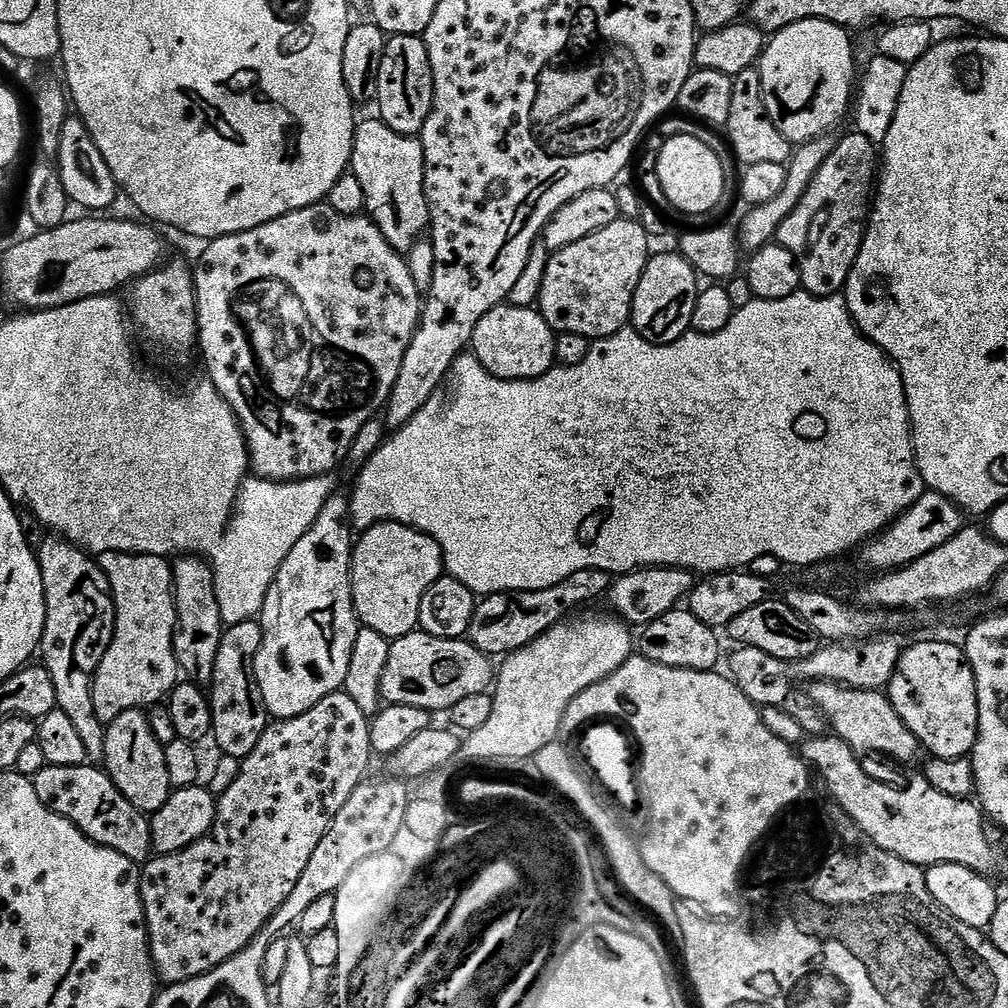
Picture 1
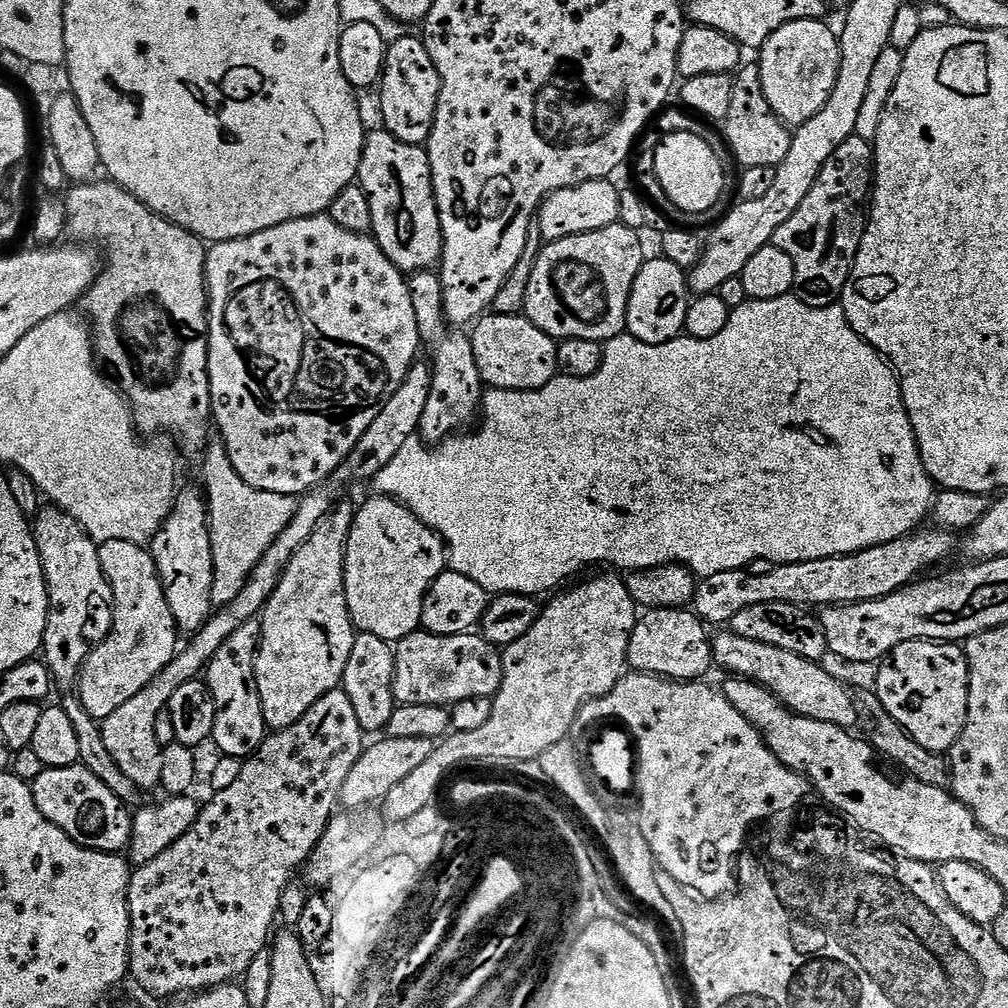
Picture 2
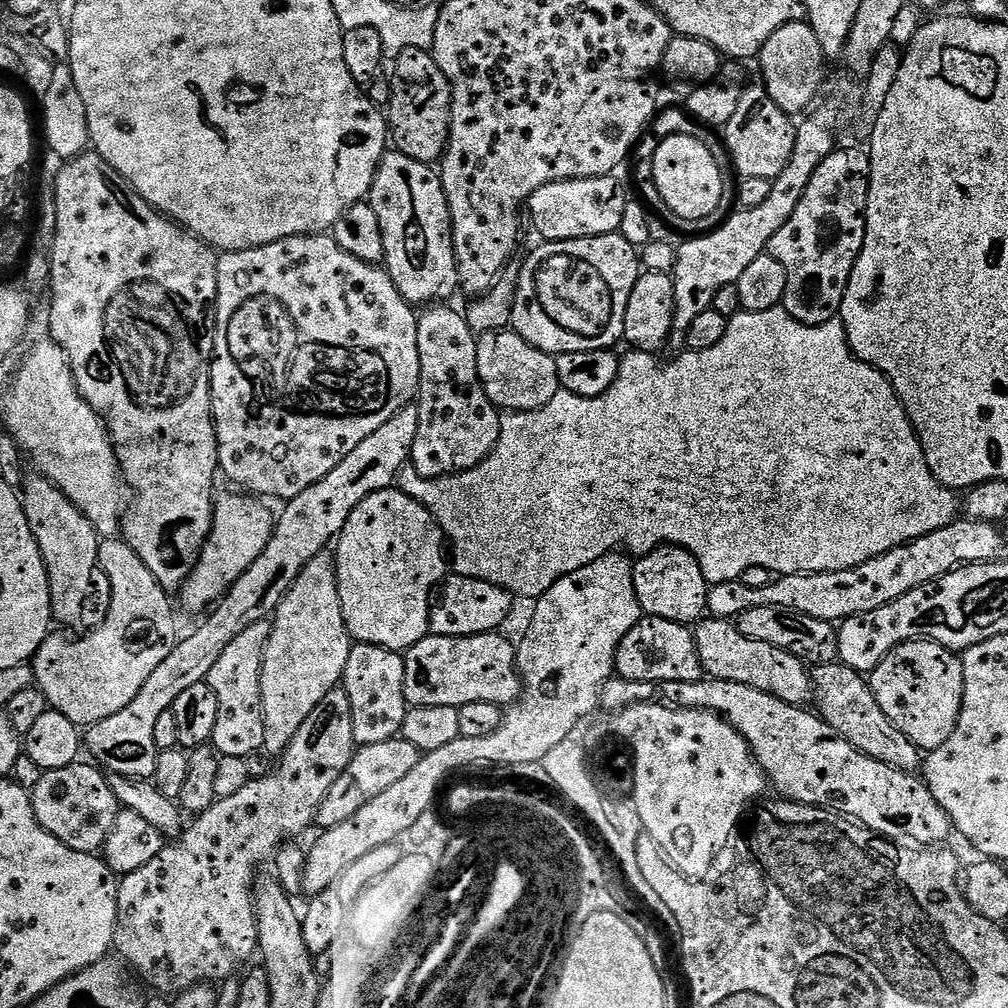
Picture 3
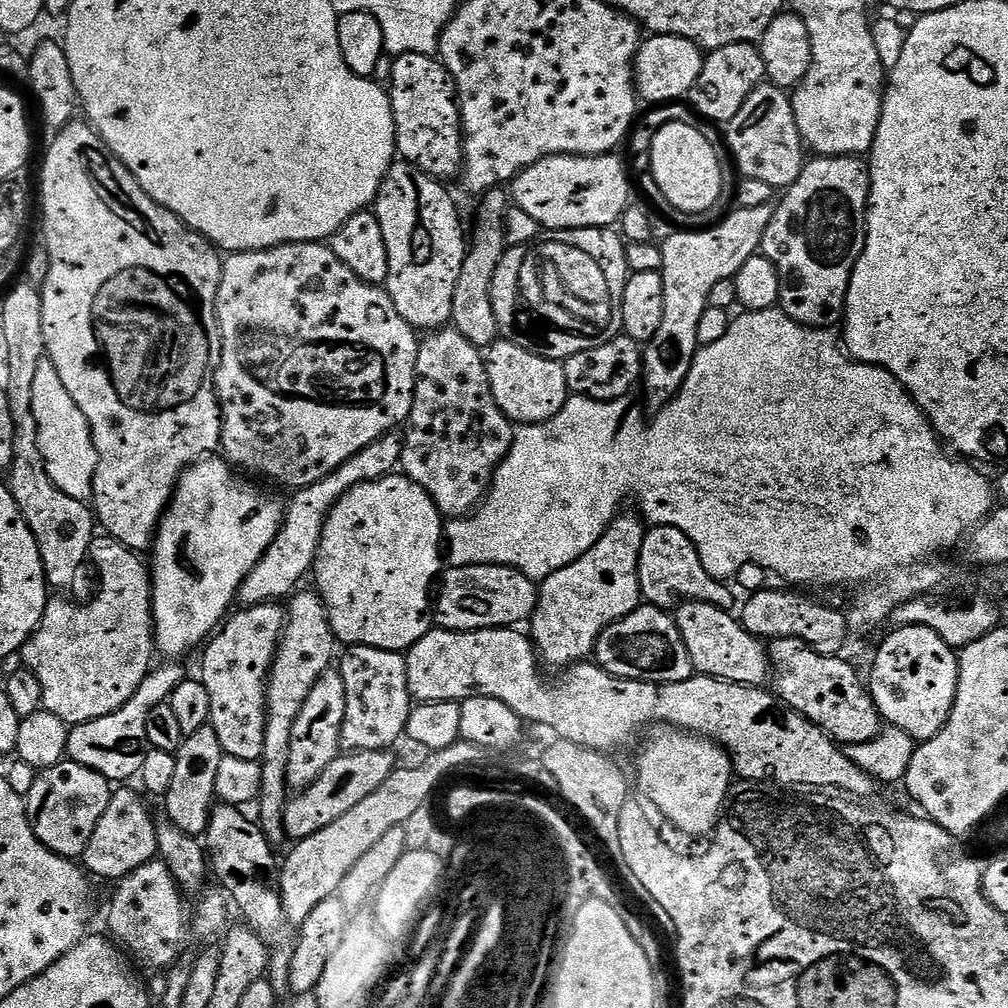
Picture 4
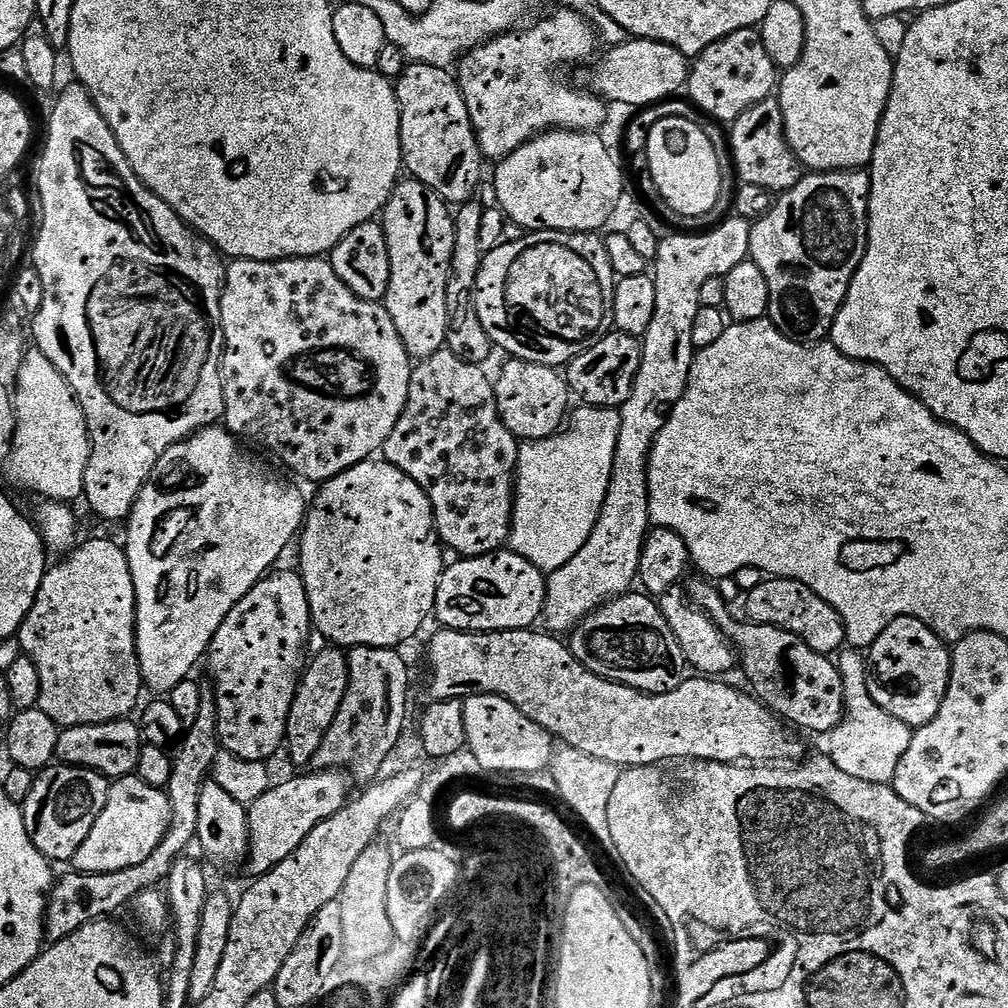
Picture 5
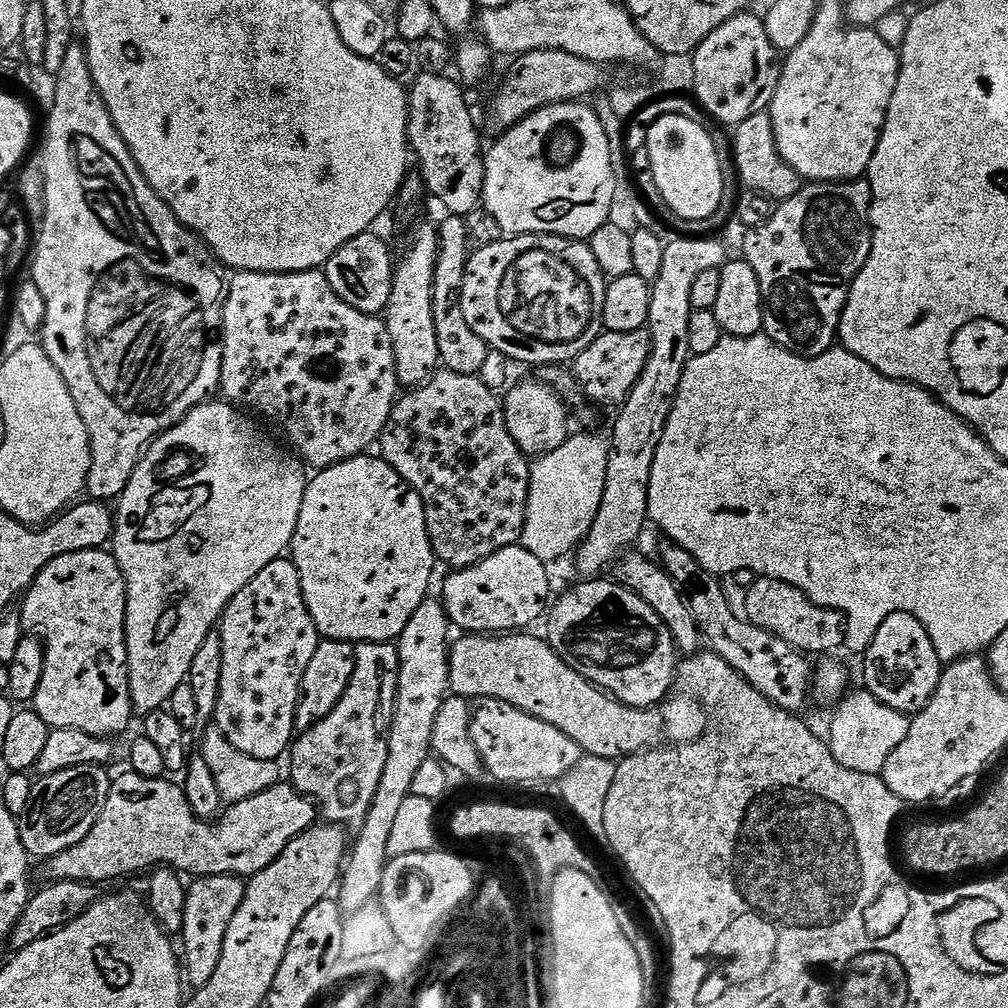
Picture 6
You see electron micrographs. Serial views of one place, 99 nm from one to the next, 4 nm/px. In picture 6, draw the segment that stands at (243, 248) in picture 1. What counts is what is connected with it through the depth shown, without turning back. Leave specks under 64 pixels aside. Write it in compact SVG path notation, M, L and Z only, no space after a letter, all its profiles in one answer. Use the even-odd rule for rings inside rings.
M320 270L310 272L236 272L233 277L233 280L231 277L227 281L224 298L224 327L222 329L224 349L222 350L219 387L223 399L236 406L245 406L244 404L246 404L278 423L288 436L289 442L287 441L287 443L295 449L301 461L309 469L329 468L335 464L341 464L343 460L365 455L371 449L368 447L371 444L373 447L379 441L380 435L384 433L384 427L390 418L392 408L396 405L402 392L402 385L394 362L394 346L390 342L387 323L380 316L367 316L362 314L362 310L354 310L354 306L346 306L346 302L342 302L342 298L338 298L338 294L334 294L334 286L330 286L330 282Z

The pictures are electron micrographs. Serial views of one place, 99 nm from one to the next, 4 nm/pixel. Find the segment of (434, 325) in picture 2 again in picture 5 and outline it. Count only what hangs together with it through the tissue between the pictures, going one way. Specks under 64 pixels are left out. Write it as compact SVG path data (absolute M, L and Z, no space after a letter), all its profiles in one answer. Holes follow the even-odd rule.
M446 346L429 360L419 361L412 369L408 405L382 449L383 459L398 466L398 470L422 486L426 498L430 498L441 545L448 550L453 548L460 558L499 552L508 544L516 501L516 463L520 460L520 444L502 422L493 381L490 376L488 380L484 370L479 364L458 358L458 354Z

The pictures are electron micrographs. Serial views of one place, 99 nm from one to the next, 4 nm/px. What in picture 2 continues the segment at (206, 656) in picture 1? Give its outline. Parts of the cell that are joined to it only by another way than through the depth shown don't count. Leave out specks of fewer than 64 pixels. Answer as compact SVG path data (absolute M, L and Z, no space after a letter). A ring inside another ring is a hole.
M181 491L171 514L150 542L150 551L158 566L160 581L181 633L200 631L214 611L212 589L216 583L216 567L212 553L212 530L208 527L208 501L199 491Z

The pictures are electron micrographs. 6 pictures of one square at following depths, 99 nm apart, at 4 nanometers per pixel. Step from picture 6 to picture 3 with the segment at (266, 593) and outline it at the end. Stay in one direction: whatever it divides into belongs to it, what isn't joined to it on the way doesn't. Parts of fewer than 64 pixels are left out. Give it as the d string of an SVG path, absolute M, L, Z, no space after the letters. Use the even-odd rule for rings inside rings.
M259 620L251 624L226 650L222 658L214 662L207 683L218 694L218 726L214 726L211 745L221 756L242 756L252 758L264 747L264 711L262 710L262 690L260 689L260 671L264 661L264 647L272 633L268 620Z

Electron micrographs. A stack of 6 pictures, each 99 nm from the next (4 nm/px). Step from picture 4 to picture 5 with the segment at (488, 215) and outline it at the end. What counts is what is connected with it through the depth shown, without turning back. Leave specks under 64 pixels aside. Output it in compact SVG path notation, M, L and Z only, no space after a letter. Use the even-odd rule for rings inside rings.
M473 198L459 205L454 212L454 258L452 273L446 286L446 310L448 311L448 342L446 347L458 358L471 364L483 365L494 353L492 339L482 330L482 322L476 313L476 283L478 270L484 261L482 250L482 214L485 205Z

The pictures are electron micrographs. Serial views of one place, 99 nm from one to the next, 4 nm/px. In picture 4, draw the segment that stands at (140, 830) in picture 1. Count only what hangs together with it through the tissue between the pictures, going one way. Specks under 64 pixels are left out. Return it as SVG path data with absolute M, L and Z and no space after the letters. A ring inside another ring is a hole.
M65 758L37 775L34 790L26 798L28 821L34 834L54 854L83 857L98 822L102 822L102 814L106 814L106 806L110 806L113 791L113 785L102 774Z

